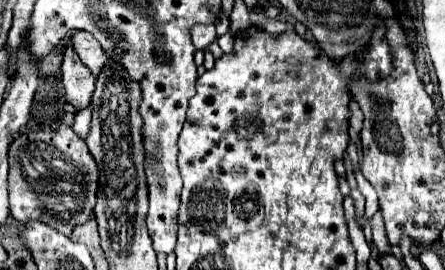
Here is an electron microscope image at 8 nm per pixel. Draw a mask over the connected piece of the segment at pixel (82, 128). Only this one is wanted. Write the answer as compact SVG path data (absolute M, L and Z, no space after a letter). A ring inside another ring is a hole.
M91 107L83 109L81 113L77 113L71 127L73 127L73 131L75 131L81 139L87 139L87 135L89 135L89 123L91 123Z

